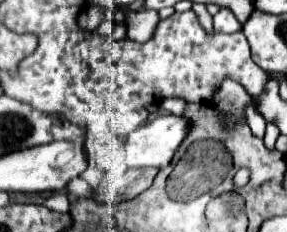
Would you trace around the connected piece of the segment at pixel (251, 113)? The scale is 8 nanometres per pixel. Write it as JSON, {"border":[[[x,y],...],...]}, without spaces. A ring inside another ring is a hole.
{"border":[[[250,105],[245,107],[245,115],[247,119],[247,124],[250,127],[252,133],[260,138],[264,137],[266,129],[265,119],[259,115],[257,110]]]}

